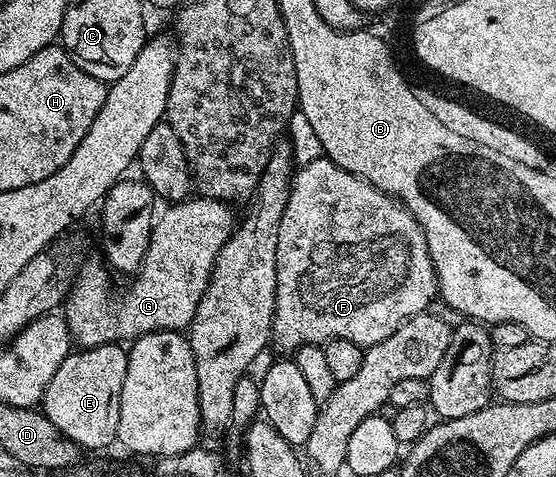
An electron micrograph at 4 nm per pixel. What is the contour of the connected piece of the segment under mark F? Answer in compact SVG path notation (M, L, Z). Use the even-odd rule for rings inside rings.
M324 157L311 161L305 166L298 166L293 176L291 193L287 197L287 209L283 209L283 221L279 221L279 245L275 249L275 269L277 270L277 292L275 293L275 309L273 310L273 332L271 343L278 347L281 353L293 353L302 344L324 345L332 339L343 341L355 341L363 349L383 341L391 333L395 333L407 320L416 315L428 312L438 298L437 274L433 268L433 262L427 249L427 241L419 221L409 212L400 199L388 195L375 185L371 185L359 175L347 173L339 165L335 165L330 159Z

